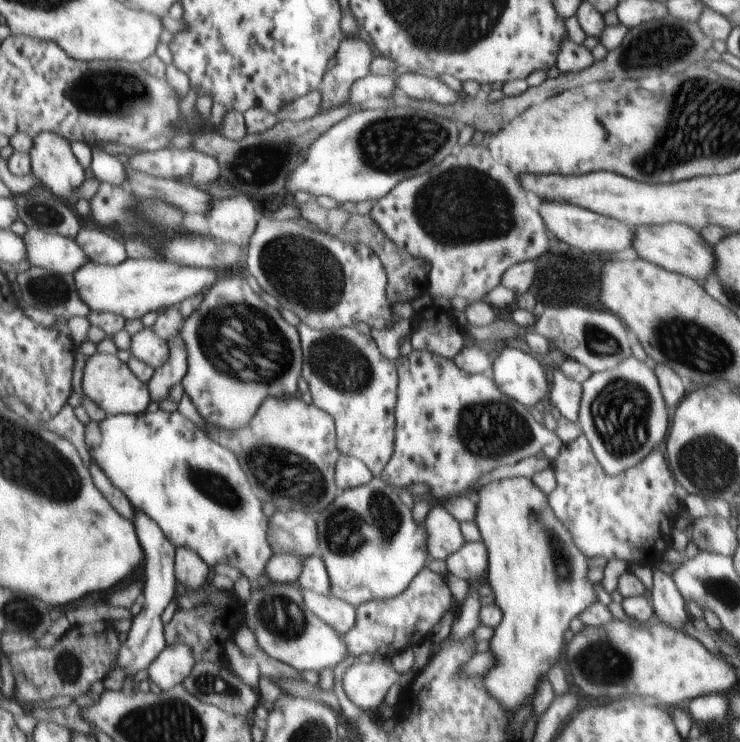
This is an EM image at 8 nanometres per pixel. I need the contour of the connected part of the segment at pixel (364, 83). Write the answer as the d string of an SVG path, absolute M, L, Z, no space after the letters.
M369 74L351 84L348 100L350 103L369 102L375 98L391 98L398 88L393 76Z

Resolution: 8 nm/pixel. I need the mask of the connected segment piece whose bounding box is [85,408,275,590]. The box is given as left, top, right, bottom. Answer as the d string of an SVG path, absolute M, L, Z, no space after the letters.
M160 408L139 415L107 414L99 422L90 421L85 428L85 442L89 446L88 460L95 460L95 464L113 478L111 482L123 488L135 508L141 508L149 518L159 522L159 526L163 526L163 534L167 534L175 546L195 550L212 569L227 562L249 577L251 590L263 590L269 581L267 568L275 555L269 540L272 515L265 512L265 500L253 494L249 480L231 450L217 444L181 412L169 413Z

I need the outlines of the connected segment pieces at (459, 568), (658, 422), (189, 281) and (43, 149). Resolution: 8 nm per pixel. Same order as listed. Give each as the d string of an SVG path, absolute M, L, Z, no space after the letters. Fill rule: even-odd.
M464 542L445 558L448 574L461 580L477 580L487 570L486 546L481 542Z
M629 356L625 366L615 366L611 370L592 373L581 384L579 402L582 406L577 408L575 423L582 435L590 441L590 447L598 463L611 475L641 462L654 450L655 444L659 444L665 438L667 432L665 402L661 400L654 370L649 368L648 362L635 359ZM583 402L591 402L593 408L585 408Z
M127 259L117 266L87 262L75 276L81 298L92 311L113 312L126 320L143 318L149 312L180 306L183 300L205 294L217 280L219 272L211 268L191 268L163 260Z
M41 132L41 134L33 136L33 142L35 144L29 152L32 174L35 174L37 180L43 184L43 189L48 190L52 195L63 201L75 200L75 204L77 204L79 200L75 196L77 196L79 188L82 188L85 184L88 173L73 153L73 144L69 144L67 138L59 136L59 132Z

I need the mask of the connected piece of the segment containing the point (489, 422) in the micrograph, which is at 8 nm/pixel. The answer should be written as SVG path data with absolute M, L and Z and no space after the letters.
M416 350L396 358L395 372L398 372L398 392L393 410L393 452L379 474L379 478L392 487L400 489L410 484L427 484L433 498L441 503L449 496L467 494L471 488L475 490L480 475L497 466L511 466L537 452L545 454L550 462L562 448L554 431L541 428L519 401L511 400L506 393L501 394L501 390L497 394L496 384L487 378L487 373L469 374L459 370L452 359Z

